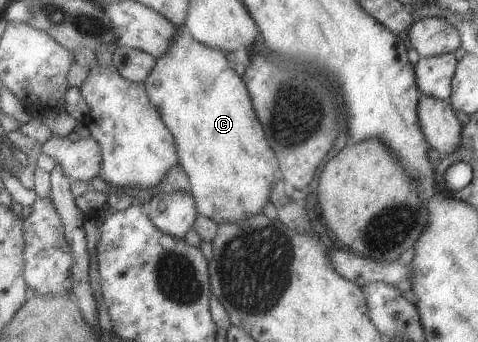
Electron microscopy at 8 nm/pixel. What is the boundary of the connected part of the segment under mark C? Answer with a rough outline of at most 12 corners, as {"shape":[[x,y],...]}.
{"shape":[[177,26],[144,85],[197,215],[261,215],[279,177],[225,53]]}

